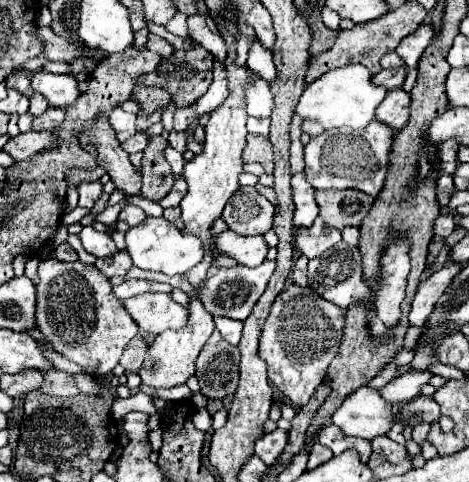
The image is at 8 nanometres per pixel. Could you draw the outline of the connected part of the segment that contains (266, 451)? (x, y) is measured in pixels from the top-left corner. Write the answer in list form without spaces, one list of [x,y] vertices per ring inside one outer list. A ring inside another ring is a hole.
[[[276,428],[274,432],[264,434],[256,442],[256,456],[262,458],[268,466],[272,466],[278,460],[278,456],[282,454],[282,450],[286,448],[286,444],[288,444],[288,432]]]

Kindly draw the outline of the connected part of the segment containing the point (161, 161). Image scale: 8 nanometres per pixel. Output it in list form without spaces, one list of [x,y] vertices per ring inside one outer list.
[[[162,136],[150,138],[146,150],[144,150],[144,162],[142,162],[142,188],[140,196],[148,198],[152,202],[160,202],[174,184],[174,174],[170,172],[170,166],[164,158],[164,148],[168,142]]]

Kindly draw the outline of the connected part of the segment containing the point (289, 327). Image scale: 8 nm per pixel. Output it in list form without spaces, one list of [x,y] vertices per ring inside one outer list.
[[[290,284],[284,292],[278,294],[270,308],[270,316],[266,318],[262,336],[260,336],[260,358],[268,364],[268,380],[298,408],[306,406],[316,388],[322,384],[326,376],[326,368],[330,366],[330,360],[338,352],[338,344],[342,342],[344,336],[344,310],[338,308],[336,304],[324,300],[318,296],[312,288],[302,288],[298,284]]]

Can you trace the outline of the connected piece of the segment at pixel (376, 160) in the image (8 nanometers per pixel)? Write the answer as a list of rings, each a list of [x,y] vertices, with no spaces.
[[[372,120],[362,138],[342,138],[338,130],[326,130],[320,136],[314,136],[308,146],[304,146],[304,160],[306,160],[306,176],[308,182],[318,190],[344,190],[356,188],[366,192],[368,196],[376,198],[384,186],[388,166],[390,166],[390,152],[392,152],[392,136],[390,128],[378,120]]]

